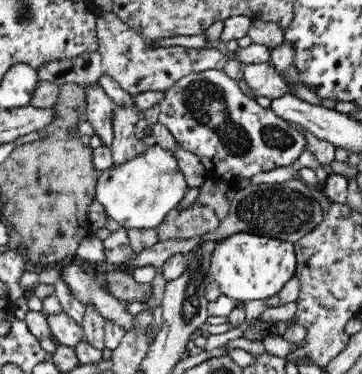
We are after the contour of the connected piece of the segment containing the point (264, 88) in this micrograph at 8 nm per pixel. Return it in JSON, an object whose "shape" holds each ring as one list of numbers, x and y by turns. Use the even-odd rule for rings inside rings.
{"shape":[[250,63,243,74,246,84,255,95,280,98,288,93,288,87,280,73,268,63]]}

